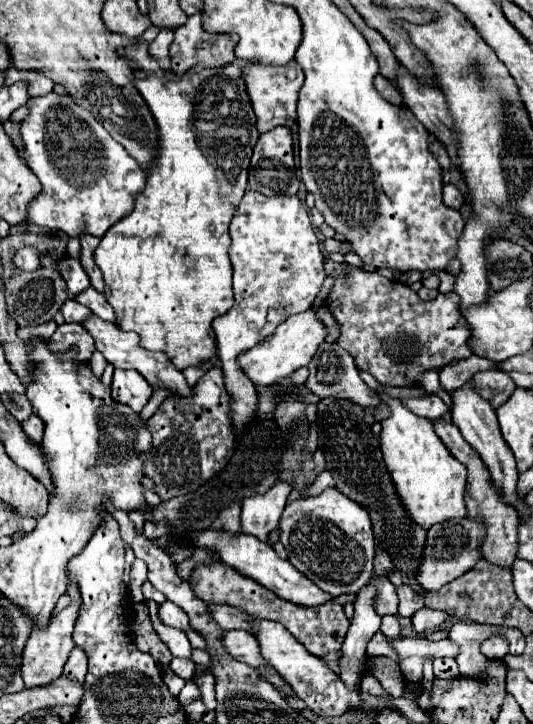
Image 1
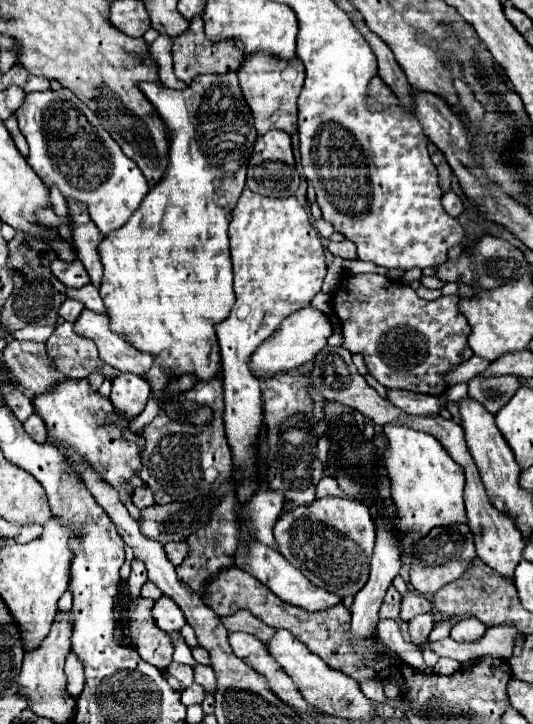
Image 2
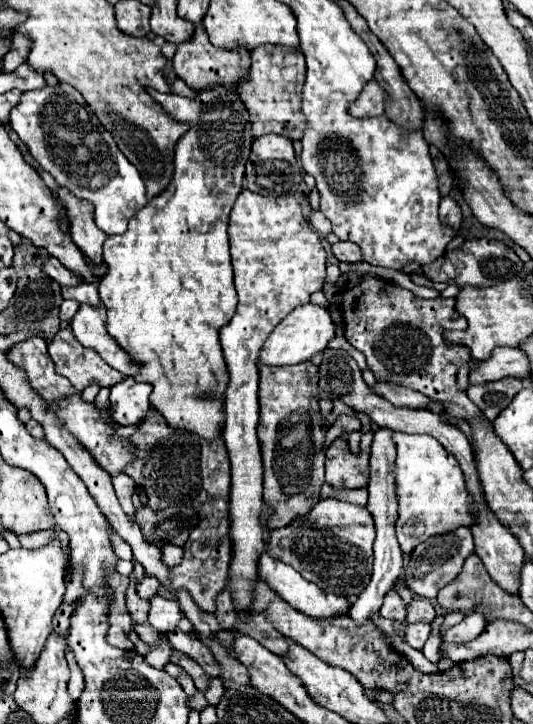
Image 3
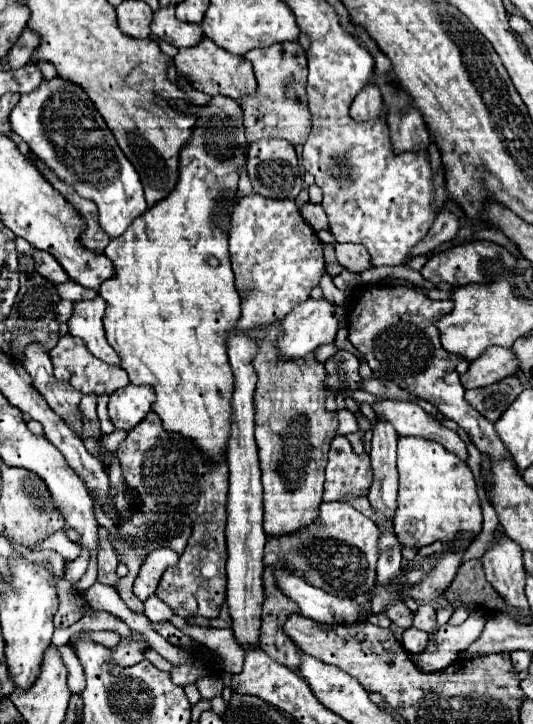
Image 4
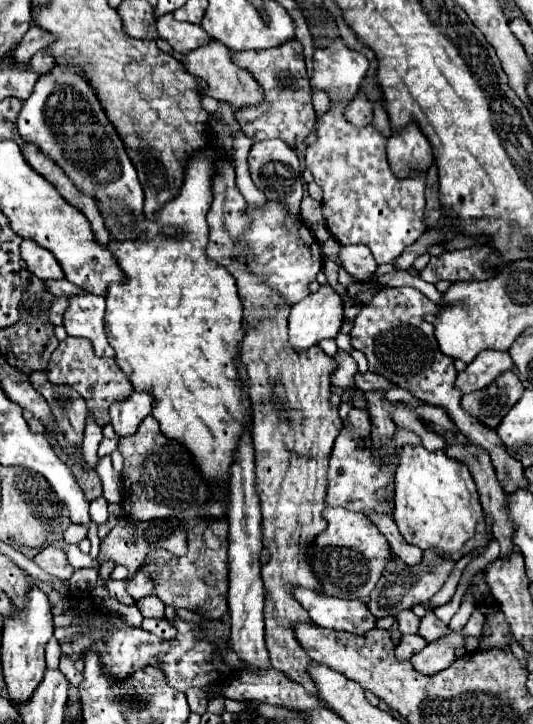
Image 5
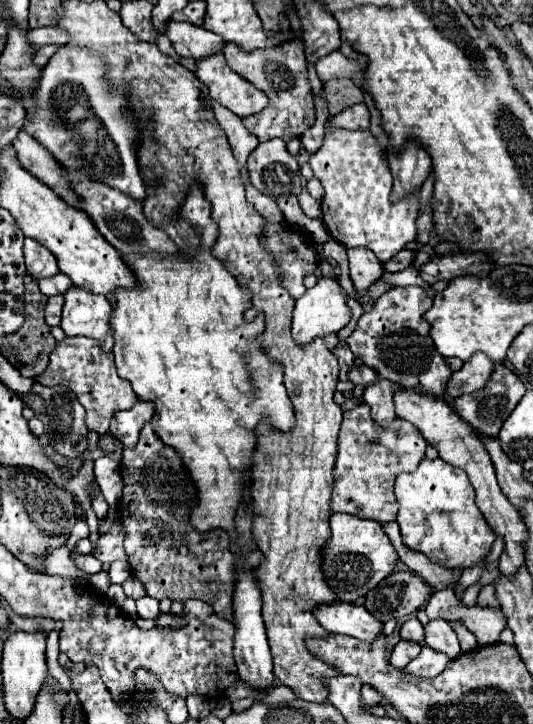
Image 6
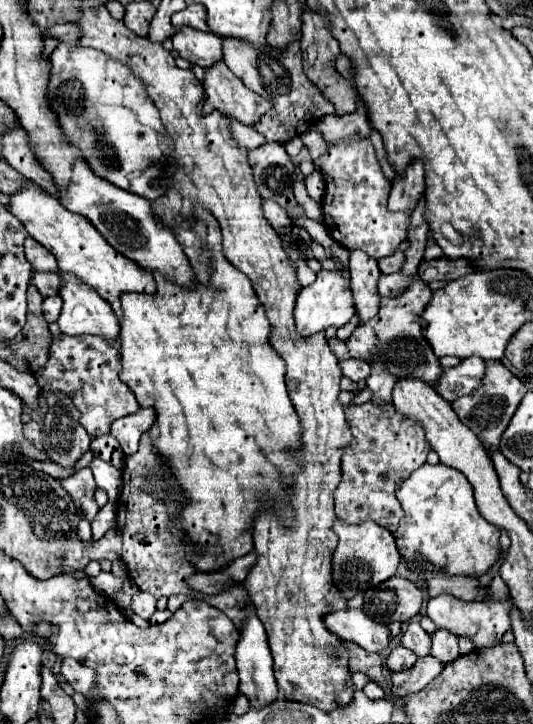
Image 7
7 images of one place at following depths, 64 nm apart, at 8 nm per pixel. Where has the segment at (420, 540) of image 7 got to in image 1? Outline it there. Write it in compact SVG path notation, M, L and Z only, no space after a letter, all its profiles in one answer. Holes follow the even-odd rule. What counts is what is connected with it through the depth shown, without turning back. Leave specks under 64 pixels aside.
M388 400L388 406L390 416L382 420L380 444L384 462L392 474L392 480L404 506L410 512L410 518L426 530L450 518L464 518L466 516L464 464L456 462L456 458L448 452L440 436L436 436L432 420L416 416L400 400Z

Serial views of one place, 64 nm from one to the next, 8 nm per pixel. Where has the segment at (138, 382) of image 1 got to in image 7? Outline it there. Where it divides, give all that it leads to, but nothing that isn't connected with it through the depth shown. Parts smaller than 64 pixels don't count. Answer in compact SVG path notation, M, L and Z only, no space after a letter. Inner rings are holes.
M140 408L132 416L124 416L112 422L110 434L120 442L124 454L134 454L138 450L138 440L144 430L148 430L156 420L156 412L152 408Z

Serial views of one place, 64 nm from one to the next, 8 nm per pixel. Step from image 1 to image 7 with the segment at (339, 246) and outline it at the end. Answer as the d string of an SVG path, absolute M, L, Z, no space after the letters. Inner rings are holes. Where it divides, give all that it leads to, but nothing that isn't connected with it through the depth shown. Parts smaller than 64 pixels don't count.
M350 252L350 288L354 294L356 312L360 314L360 322L376 316L380 296L376 292L376 284L380 278L378 260L372 260L366 252Z

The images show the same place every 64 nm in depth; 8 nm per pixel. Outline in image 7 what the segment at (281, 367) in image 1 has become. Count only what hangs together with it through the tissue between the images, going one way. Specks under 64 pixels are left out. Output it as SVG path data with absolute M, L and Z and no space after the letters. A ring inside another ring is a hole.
M320 270L314 284L302 288L302 292L296 298L296 308L294 308L294 320L296 320L296 334L306 338L316 332L324 332L330 326L342 328L344 324L350 322L352 314L356 312L354 300L352 300L352 290L350 290L350 280L342 278L340 270Z

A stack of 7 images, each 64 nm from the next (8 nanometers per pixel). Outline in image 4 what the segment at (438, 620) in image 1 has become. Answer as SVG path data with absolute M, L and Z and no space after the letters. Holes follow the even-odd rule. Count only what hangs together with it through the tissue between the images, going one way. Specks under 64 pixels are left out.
M412 626L412 628L404 630L402 646L404 646L404 650L406 650L406 652L416 652L416 654L420 654L420 652L426 648L428 640L430 640L428 632L424 632L424 630L418 630L416 626Z

